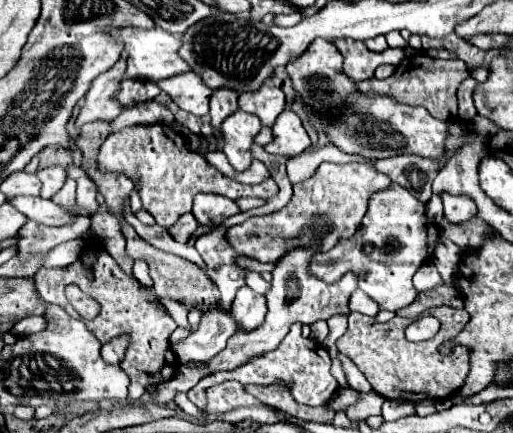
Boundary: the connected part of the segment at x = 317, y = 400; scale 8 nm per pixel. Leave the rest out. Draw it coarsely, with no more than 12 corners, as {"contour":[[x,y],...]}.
{"contour":[[294,323],[282,345],[234,371],[204,377],[188,399],[204,409],[206,387],[292,381],[304,405],[338,389],[326,347]]}

